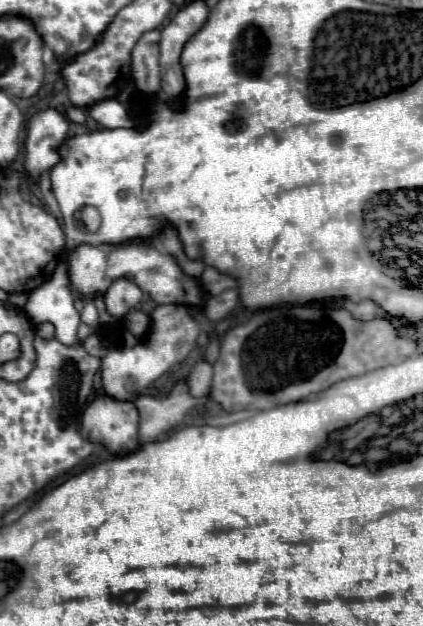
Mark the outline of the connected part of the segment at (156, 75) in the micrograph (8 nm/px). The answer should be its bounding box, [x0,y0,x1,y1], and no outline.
[133,30,161,96]

